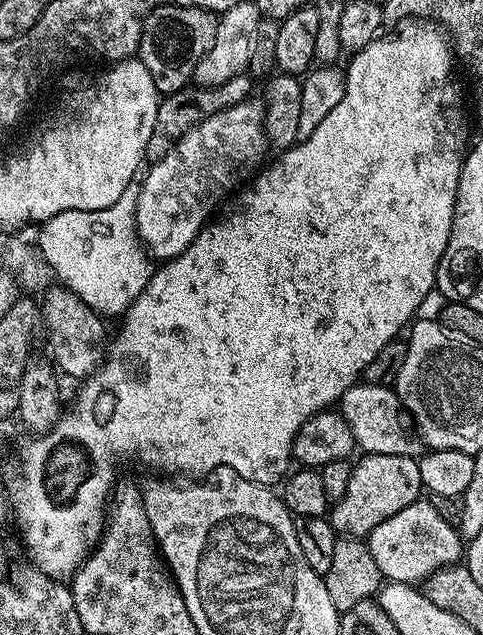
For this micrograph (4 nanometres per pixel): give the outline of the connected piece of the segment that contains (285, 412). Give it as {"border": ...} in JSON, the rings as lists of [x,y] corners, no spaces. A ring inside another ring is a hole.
{"border":[[[417,31],[415,33],[407,33],[393,39],[380,37],[371,42],[369,46],[361,51],[354,52],[349,63],[349,67],[345,69],[346,91],[345,96],[341,97],[336,108],[332,110],[317,125],[317,129],[309,135],[307,139],[296,142],[295,146],[287,148],[278,157],[272,158],[230,200],[231,208],[227,211],[224,219],[216,218],[209,221],[197,233],[197,237],[193,237],[193,241],[185,248],[180,255],[176,255],[173,259],[168,259],[162,264],[163,267],[151,280],[142,284],[141,290],[130,303],[127,308],[133,313],[127,315],[127,327],[120,333],[119,339],[109,339],[111,344],[111,359],[107,359],[107,367],[103,367],[103,375],[88,374],[82,380],[83,388],[79,391],[79,396],[75,399],[71,411],[64,410],[56,420],[53,427],[47,431],[49,438],[42,438],[41,441],[35,443],[36,447],[31,447],[35,456],[31,460],[31,467],[27,467],[27,483],[23,483],[23,487],[19,487],[19,523],[23,523],[20,527],[24,533],[28,534],[30,548],[26,558],[31,559],[35,567],[49,576],[60,581],[67,581],[74,576],[79,570],[79,559],[83,559],[83,551],[87,551],[87,547],[91,547],[91,539],[95,539],[95,531],[99,531],[99,499],[95,499],[95,495],[103,495],[103,491],[91,491],[91,459],[95,459],[95,455],[88,455],[85,450],[91,447],[91,451],[99,451],[99,455],[103,455],[103,451],[107,451],[107,455],[127,455],[127,451],[135,451],[135,455],[139,455],[139,459],[145,460],[145,468],[155,471],[168,471],[171,475],[207,475],[214,467],[219,467],[222,463],[235,463],[235,471],[240,480],[248,483],[266,483],[275,485],[280,482],[288,474],[289,468],[293,463],[292,451],[294,449],[294,439],[298,435],[298,431],[310,418],[313,418],[319,411],[328,410],[332,405],[338,404],[342,400],[346,391],[356,386],[363,378],[363,370],[365,365],[369,365],[369,361],[373,361],[373,357],[377,357],[377,353],[381,349],[385,349],[385,345],[396,342],[400,338],[399,330],[406,328],[408,324],[416,318],[419,306],[427,299],[430,291],[436,290],[435,274],[439,268],[441,257],[445,253],[445,245],[449,245],[449,233],[453,225],[453,213],[456,205],[456,191],[459,188],[460,169],[463,165],[467,144],[467,125],[465,123],[465,115],[461,107],[459,93],[451,75],[451,63],[453,64],[453,55],[448,42],[443,40],[433,31]],[[79,475],[85,475],[87,478],[87,487],[83,487],[83,483],[79,483]]]}

